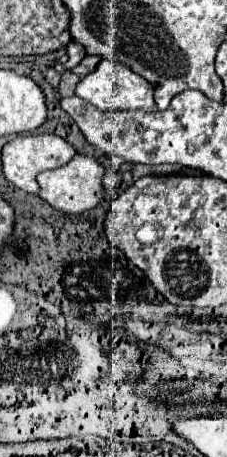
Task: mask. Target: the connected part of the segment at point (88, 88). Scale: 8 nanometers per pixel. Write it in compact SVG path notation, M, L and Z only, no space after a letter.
M102 59L100 65L96 67L96 71L86 75L78 83L76 95L80 99L84 99L86 103L98 107L100 111L130 111L130 109L150 111L150 109L156 109L154 87L150 87L150 83L146 79L142 79L134 71L130 71L124 63L118 63L112 59Z

